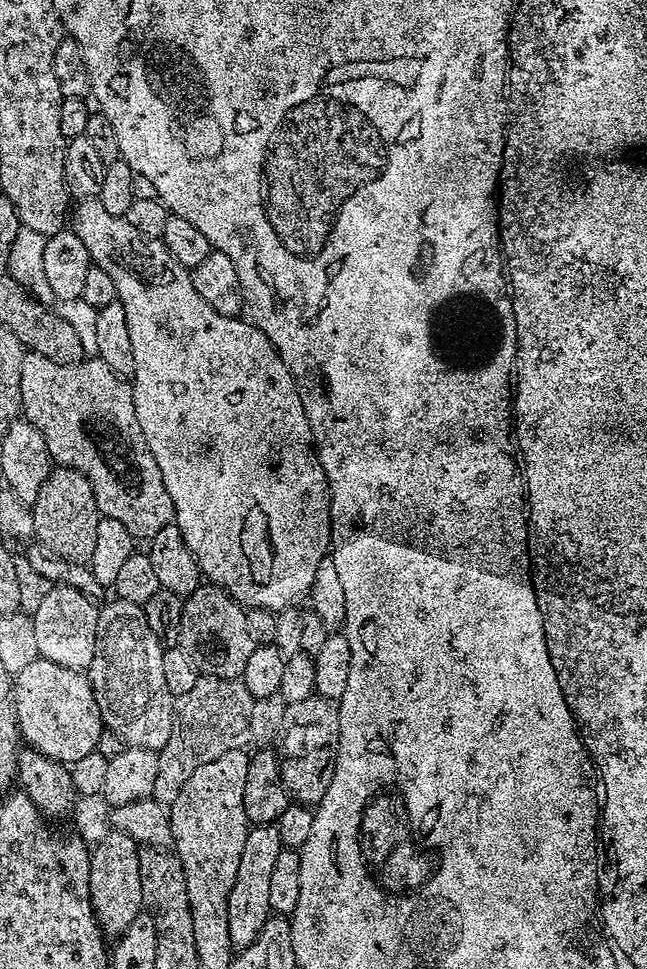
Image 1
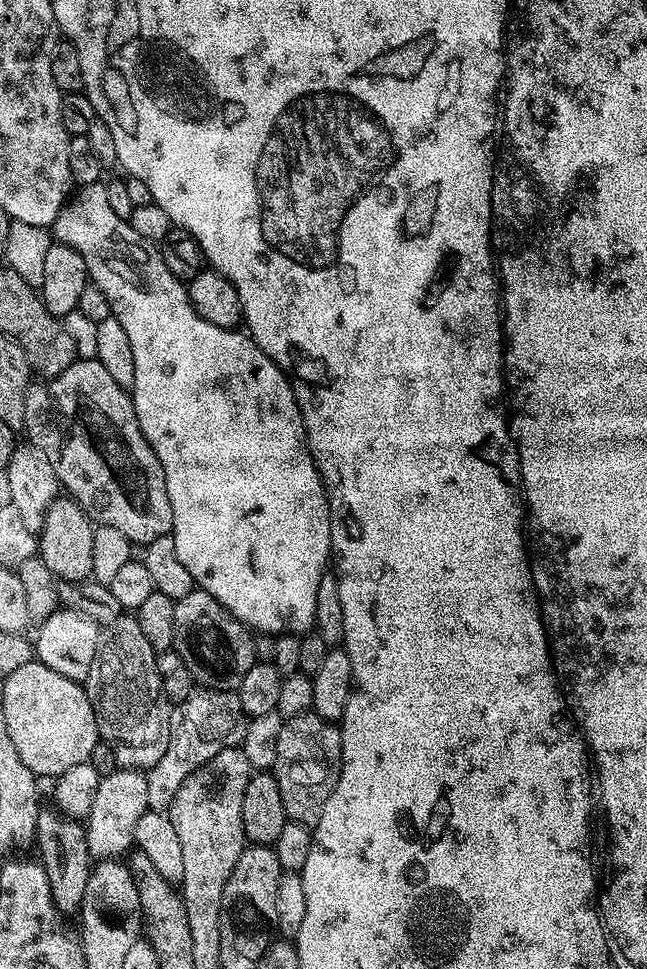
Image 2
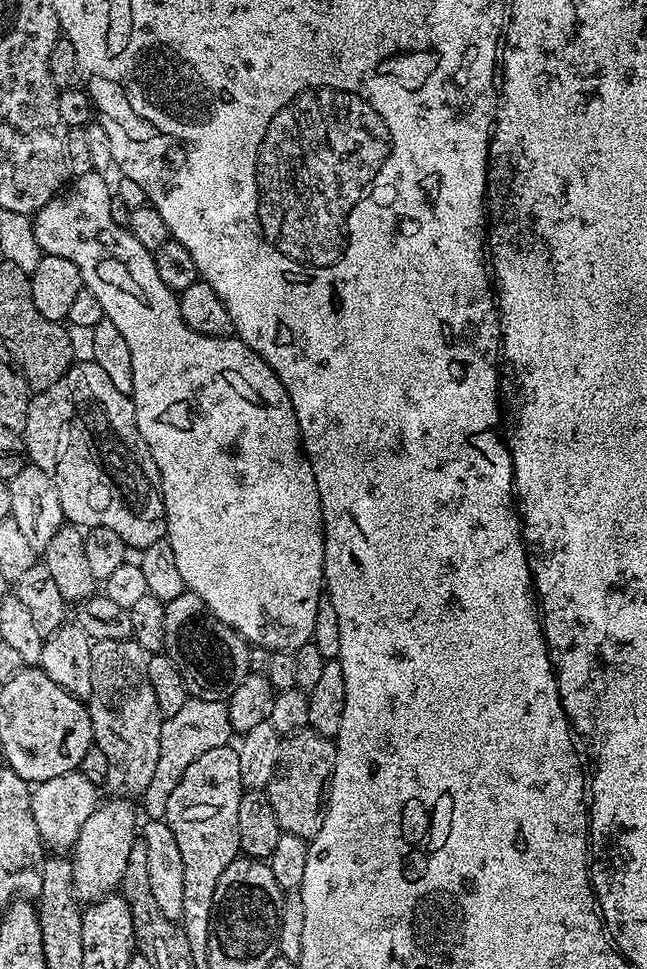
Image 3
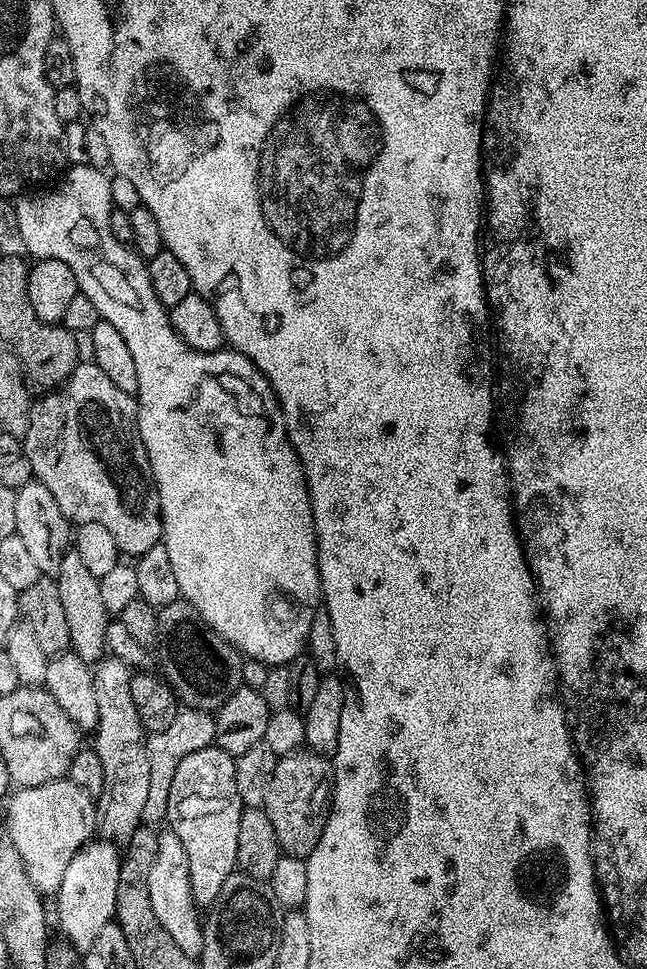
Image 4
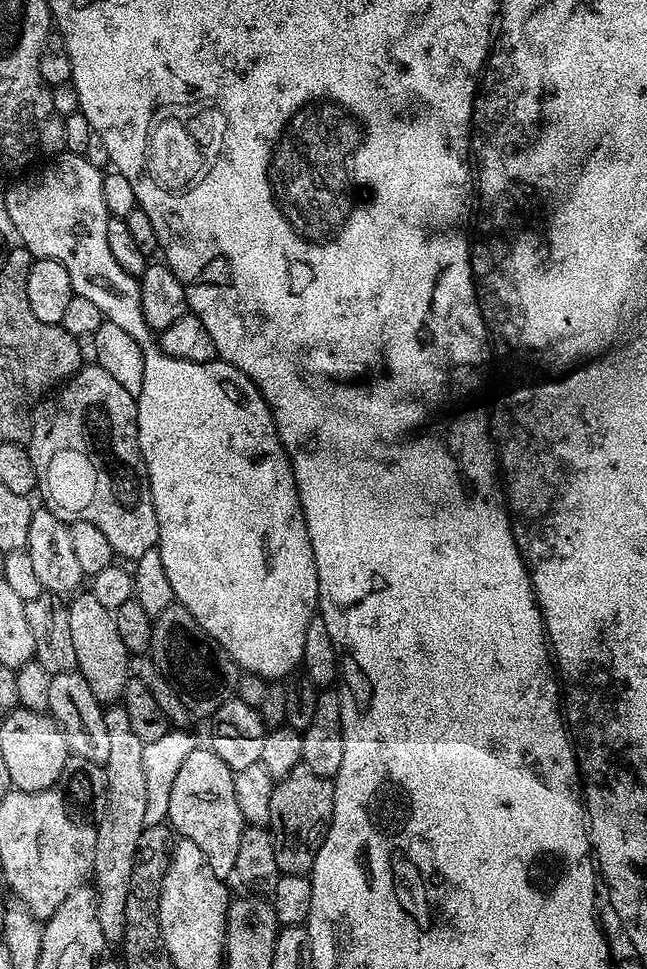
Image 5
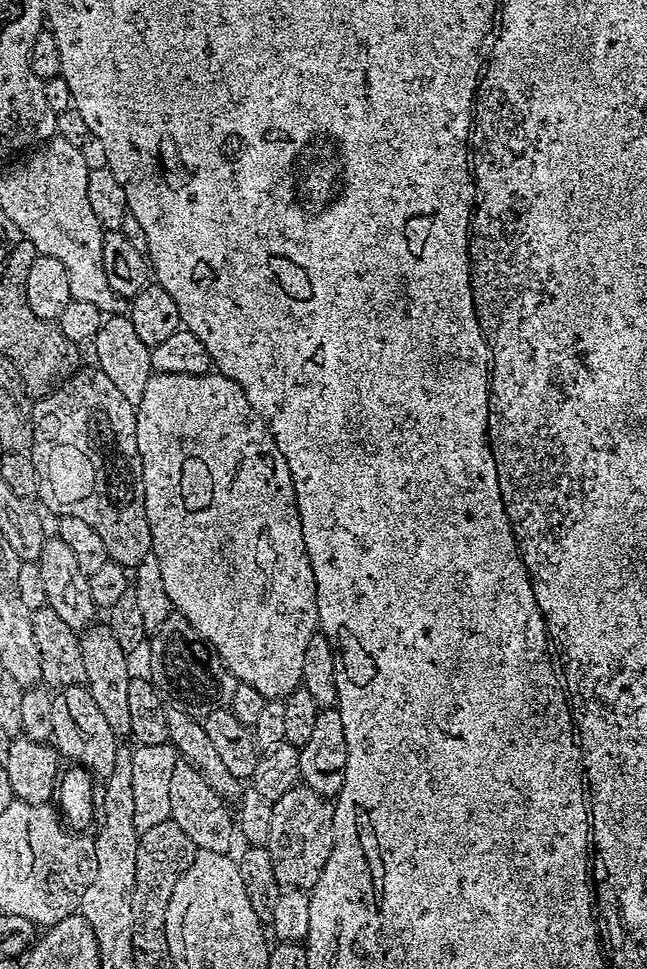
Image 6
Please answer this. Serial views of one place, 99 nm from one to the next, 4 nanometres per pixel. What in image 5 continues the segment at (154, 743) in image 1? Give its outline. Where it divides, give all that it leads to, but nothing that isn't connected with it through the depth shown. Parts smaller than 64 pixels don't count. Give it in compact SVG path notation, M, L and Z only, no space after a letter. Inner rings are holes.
M123 706L105 707L104 721L106 735L110 738L110 754L102 766L105 782L102 799L104 813L100 816L100 824L95 825L96 845L92 876L96 880L94 891L98 926L102 928L105 941L120 942L124 938L124 910L128 901L132 867L136 861L136 847L146 827L146 778L142 774L142 750L145 743L138 738L138 734L134 734Z

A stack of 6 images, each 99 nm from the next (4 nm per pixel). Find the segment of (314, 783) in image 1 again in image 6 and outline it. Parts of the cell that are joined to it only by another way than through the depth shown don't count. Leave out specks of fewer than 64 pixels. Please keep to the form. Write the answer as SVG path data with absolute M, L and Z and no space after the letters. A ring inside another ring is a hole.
M303 782L286 790L282 798L271 801L270 838L267 842L270 862L274 862L274 878L280 883L281 889L297 888L308 892L316 885L322 870L326 866L326 858L330 858L330 850L334 842L334 804L329 797L314 794Z

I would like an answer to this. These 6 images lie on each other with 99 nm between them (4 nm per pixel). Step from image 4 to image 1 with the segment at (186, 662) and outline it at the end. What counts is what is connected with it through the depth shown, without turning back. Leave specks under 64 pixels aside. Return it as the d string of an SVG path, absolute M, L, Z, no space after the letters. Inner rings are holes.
M207 582L190 594L182 606L178 647L194 662L197 673L214 678L239 680L257 645L246 626L245 609L224 588Z

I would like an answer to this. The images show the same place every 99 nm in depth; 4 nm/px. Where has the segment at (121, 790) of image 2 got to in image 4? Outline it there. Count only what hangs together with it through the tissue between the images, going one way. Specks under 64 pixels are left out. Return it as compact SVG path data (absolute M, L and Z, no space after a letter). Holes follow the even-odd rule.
M96 838L80 848L78 854L70 860L70 866L66 866L66 878L62 878L62 886L54 893L54 900L60 911L63 939L73 948L86 950L94 938L98 938L102 926L113 923L121 859L121 849L115 843Z

